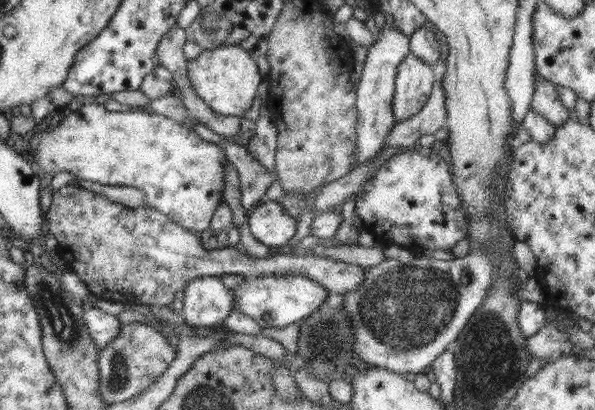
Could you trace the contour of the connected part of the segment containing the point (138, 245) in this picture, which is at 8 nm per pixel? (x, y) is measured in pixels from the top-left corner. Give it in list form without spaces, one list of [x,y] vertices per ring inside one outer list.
[[[66,185],[52,195],[51,208],[46,214],[49,222],[49,232],[55,236],[58,242],[56,252],[65,260],[66,265],[87,285],[88,292],[99,299],[114,302],[136,303],[147,306],[170,306],[175,294],[184,290],[192,279],[199,277],[219,277],[221,274],[241,275],[245,278],[261,276],[306,276],[316,283],[322,284],[333,296],[352,291],[359,286],[364,279],[364,267],[345,262],[339,262],[327,257],[318,257],[311,253],[302,253],[294,250],[279,252],[265,258],[251,257],[239,253],[230,246],[207,250],[202,247],[199,237],[195,237],[190,231],[171,222],[157,212],[155,208],[149,208],[147,204],[139,208],[112,201],[102,194],[93,192],[87,188]]]

